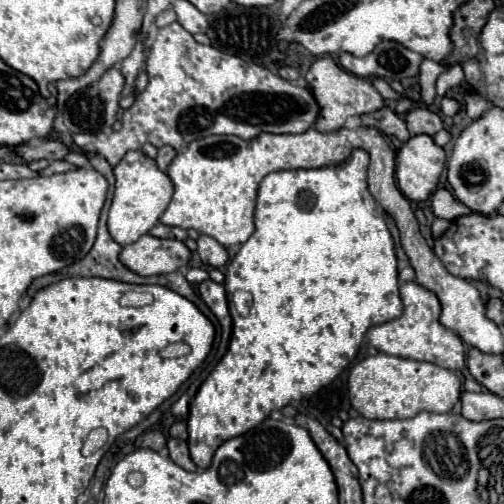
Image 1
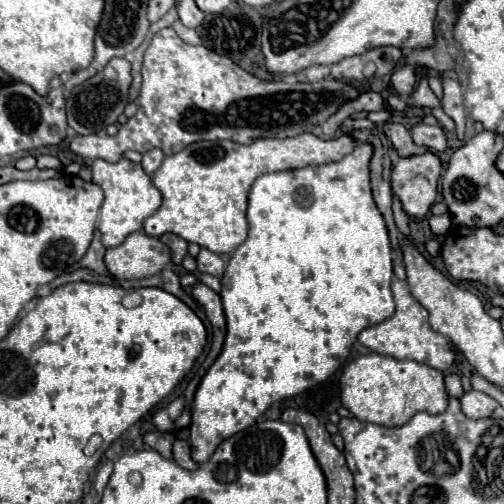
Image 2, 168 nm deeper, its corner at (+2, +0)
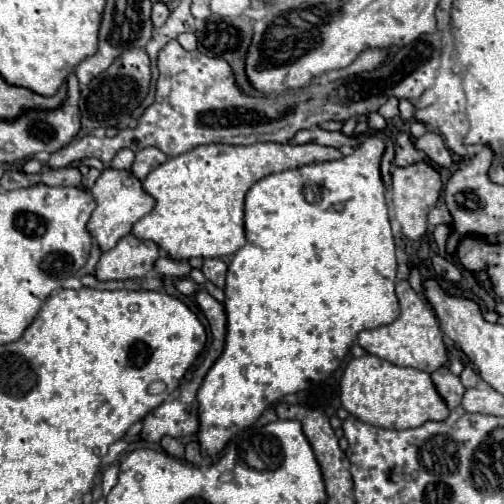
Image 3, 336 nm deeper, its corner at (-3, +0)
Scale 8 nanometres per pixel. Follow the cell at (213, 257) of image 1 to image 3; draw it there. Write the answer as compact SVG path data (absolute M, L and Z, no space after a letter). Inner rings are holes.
M205 258L203 262L203 274L207 280L211 280L215 286L223 288L225 286L225 276L227 276L227 264L221 258Z

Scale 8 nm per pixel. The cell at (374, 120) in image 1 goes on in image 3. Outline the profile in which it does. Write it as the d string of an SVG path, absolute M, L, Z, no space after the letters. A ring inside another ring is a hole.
M399 132L397 140L395 140L395 166L409 166L417 160L425 160L425 152L421 152L419 148L415 148L411 136L407 132Z

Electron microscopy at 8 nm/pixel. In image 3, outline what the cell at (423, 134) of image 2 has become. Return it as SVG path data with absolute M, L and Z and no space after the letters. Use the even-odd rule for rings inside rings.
M425 132L421 138L415 140L415 146L417 146L419 150L423 150L423 152L427 154L427 158L429 158L433 164L437 164L437 166L449 168L451 162L453 162L449 148L445 146L441 134L437 134L437 132Z

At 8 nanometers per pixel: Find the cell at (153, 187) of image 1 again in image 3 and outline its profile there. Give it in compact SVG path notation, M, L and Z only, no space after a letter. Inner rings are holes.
M105 168L101 176L97 178L95 186L91 188L91 194L97 202L97 208L91 214L87 230L97 240L99 248L103 252L111 250L123 236L127 236L137 220L147 216L155 208L155 198L149 196L141 184L141 180L135 178L131 170L117 170L117 168Z

